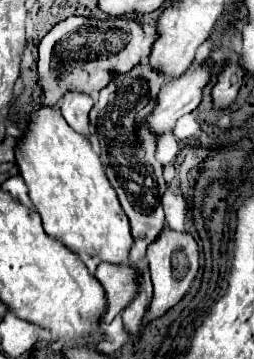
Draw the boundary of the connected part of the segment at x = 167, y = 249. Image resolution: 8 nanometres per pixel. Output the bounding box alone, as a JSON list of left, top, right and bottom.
[145,226,199,324]

